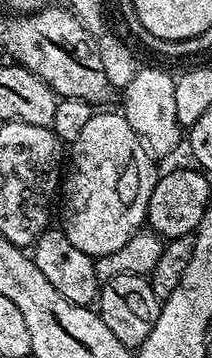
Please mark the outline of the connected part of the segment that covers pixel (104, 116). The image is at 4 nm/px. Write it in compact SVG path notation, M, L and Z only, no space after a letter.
M111 111L91 114L77 141L70 144L69 162L61 179L63 235L86 255L117 253L146 224L149 197L157 178L154 165L123 114L114 115Z

